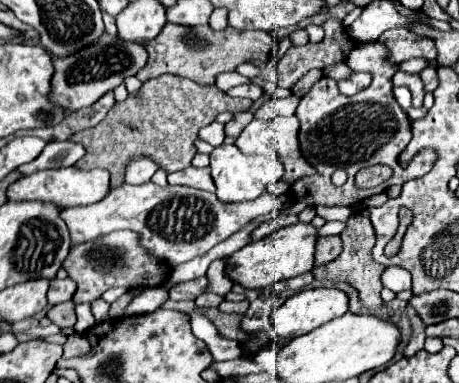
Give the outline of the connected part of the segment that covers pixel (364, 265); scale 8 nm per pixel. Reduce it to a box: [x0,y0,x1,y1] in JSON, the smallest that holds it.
[311,210,385,310]

